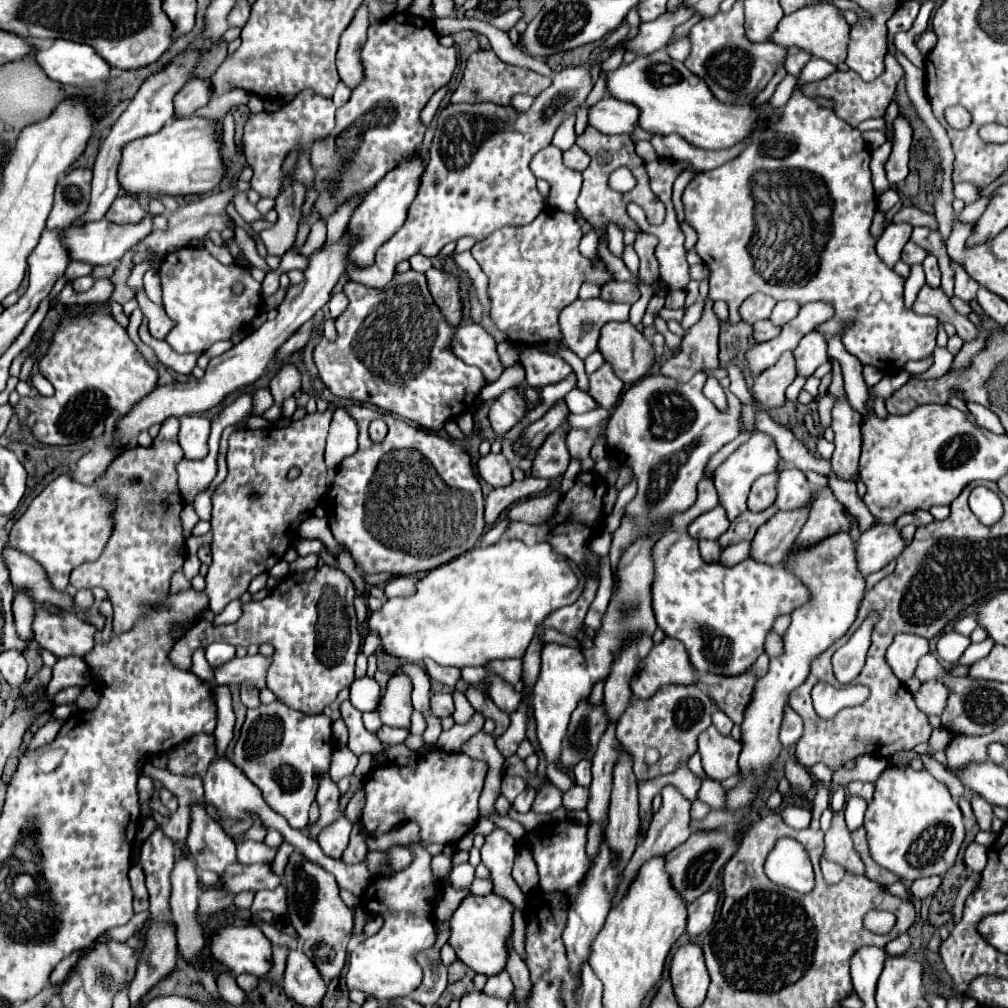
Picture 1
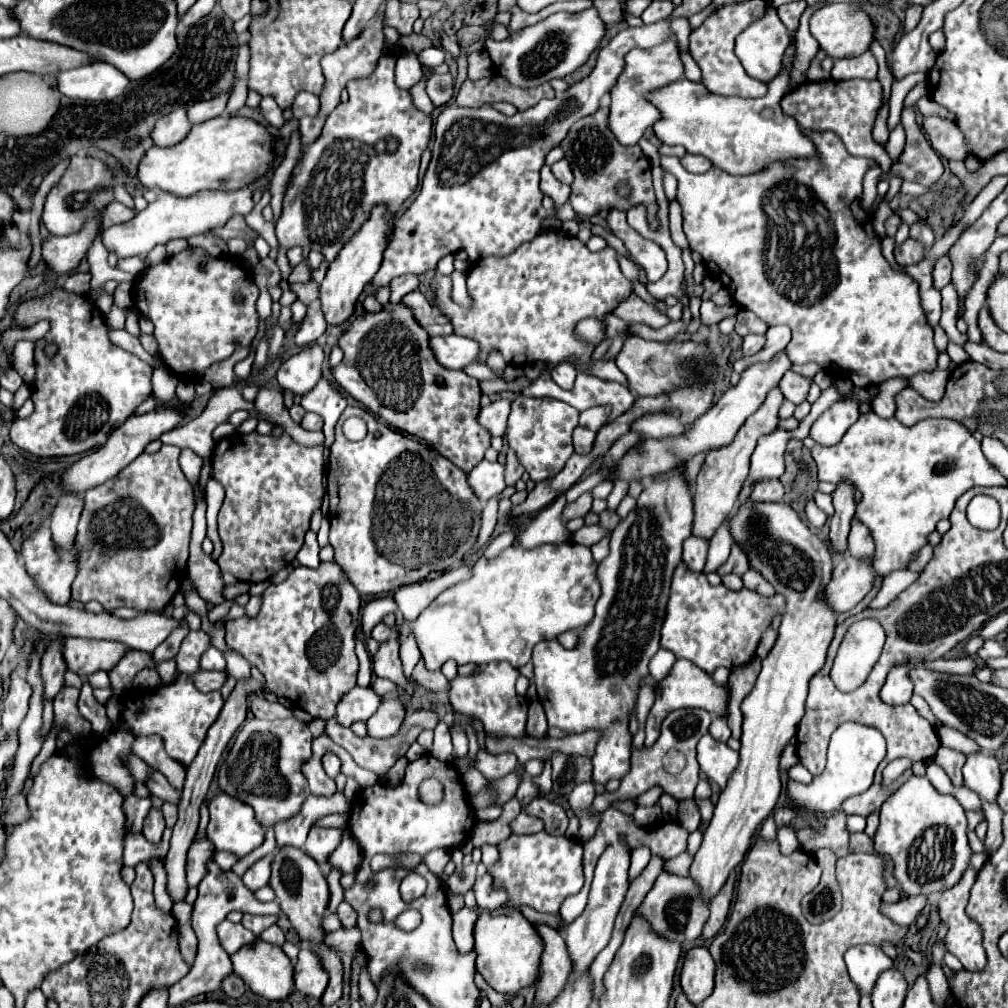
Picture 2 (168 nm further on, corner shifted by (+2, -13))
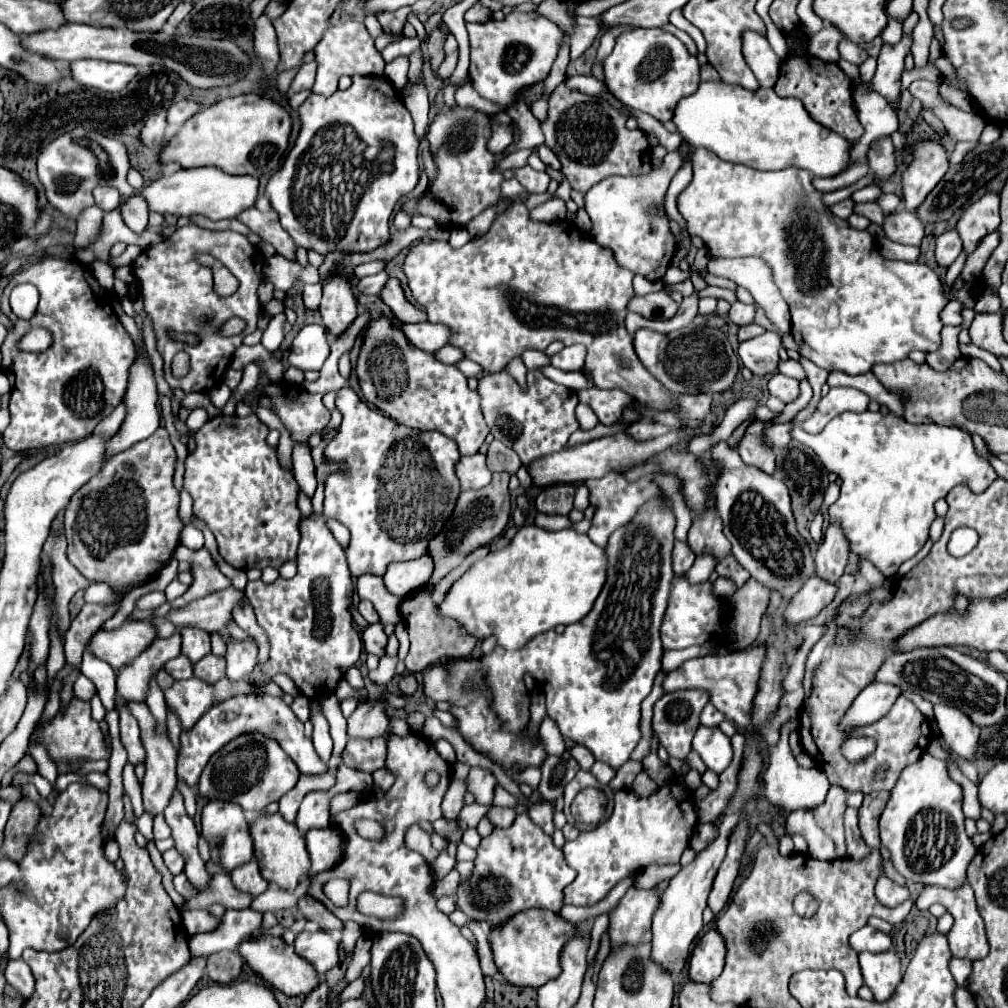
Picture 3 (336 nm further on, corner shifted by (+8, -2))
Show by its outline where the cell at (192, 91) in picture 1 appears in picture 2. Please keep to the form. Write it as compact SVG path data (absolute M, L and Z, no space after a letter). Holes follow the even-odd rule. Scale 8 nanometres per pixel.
M177 108L171 114L163 116L159 124L155 124L151 132L151 140L155 146L173 146L173 144L179 144L189 130L191 130L191 124L187 120L185 110Z

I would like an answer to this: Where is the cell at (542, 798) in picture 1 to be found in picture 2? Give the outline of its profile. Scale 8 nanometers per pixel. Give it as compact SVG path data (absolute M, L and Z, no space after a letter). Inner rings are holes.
M521 810L521 814L509 826L511 826L513 834L537 834L537 832L543 830L543 822L539 818L529 816L523 810Z

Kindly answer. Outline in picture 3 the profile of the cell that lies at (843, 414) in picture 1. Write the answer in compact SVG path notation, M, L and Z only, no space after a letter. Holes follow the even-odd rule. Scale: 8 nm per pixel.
M829 523L815 553L815 573L827 581L837 581L843 575L849 557L851 549L843 527Z

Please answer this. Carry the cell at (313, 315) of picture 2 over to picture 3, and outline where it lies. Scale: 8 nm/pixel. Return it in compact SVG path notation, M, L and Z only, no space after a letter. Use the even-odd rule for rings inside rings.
M319 281L315 285L305 285L303 287L303 303L305 303L307 309L319 309L321 287L323 287L323 281Z

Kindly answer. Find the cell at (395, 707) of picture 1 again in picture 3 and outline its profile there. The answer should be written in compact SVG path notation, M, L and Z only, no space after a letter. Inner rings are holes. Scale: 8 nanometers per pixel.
M367 699L363 701L355 713L347 719L347 735L351 737L379 737L389 729L387 703L383 699Z

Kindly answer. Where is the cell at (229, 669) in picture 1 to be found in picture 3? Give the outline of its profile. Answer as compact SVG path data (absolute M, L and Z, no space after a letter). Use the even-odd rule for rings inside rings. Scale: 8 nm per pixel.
M179 655L171 661L167 661L165 669L167 669L167 673L171 673L173 679L191 679L193 677L193 663L185 655Z

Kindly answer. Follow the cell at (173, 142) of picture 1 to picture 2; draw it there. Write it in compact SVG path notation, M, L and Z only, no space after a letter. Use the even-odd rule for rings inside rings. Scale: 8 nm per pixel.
M219 116L211 118L191 132L175 146L153 146L141 160L137 178L145 188L159 186L177 196L191 196L201 190L239 190L259 180L273 170L277 162L275 136L253 118Z

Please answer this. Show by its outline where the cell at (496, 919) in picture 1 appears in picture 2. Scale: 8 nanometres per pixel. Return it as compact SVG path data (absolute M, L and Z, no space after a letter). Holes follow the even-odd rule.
M497 908L481 914L475 924L475 952L477 972L481 972L487 984L499 994L513 996L519 990L533 986L541 978L543 940L535 926L517 910Z

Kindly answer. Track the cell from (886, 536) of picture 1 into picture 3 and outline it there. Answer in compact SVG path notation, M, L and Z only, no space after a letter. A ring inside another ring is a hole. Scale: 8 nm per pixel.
M813 575L799 593L789 601L789 605L783 609L783 617L789 623L801 623L805 619L815 617L821 609L825 609L833 597L837 595L839 585L829 583L817 575Z

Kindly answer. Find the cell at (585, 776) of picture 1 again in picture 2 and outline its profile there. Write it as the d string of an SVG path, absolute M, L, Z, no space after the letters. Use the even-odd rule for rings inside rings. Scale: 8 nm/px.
M583 782L583 784L579 784L579 786L569 794L569 798L567 798L571 810L575 812L575 816L577 816L579 822L581 822L579 836L581 836L581 834L587 834L587 836L593 836L593 834L595 834L595 826L591 824L593 820L587 816L587 810L591 808L593 798L595 798L595 786L593 786L593 782Z

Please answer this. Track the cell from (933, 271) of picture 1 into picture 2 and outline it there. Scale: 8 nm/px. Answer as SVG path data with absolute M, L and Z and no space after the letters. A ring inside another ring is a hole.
M943 256L937 260L935 264L935 270L933 270L933 280L935 280L935 288L941 290L943 286L947 286L951 282L951 258L949 256Z

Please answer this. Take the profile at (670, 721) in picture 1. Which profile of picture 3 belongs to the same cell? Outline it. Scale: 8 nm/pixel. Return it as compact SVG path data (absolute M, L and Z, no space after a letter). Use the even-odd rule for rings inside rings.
M695 689L695 691L677 691L663 695L655 705L653 705L653 729L657 733L659 744L663 746L671 757L677 759L687 759L691 753L691 739L693 733L699 727L699 715L703 707L709 703L709 695Z

